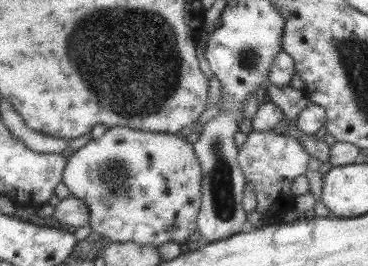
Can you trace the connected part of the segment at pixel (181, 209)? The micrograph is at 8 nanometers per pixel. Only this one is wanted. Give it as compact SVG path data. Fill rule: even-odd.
M115 126L101 129L75 144L75 151L62 168L61 183L69 190L69 196L87 206L91 231L107 237L109 242L133 241L157 248L169 241L183 244L196 230L197 214L202 205L201 179L201 165L193 153L193 143L187 142L182 134L131 131Z

